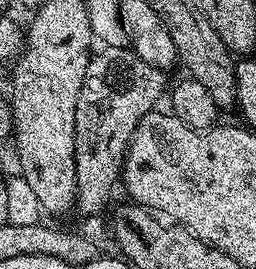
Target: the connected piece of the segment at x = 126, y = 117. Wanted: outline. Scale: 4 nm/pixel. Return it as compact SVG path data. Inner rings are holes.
M108 45L100 48L92 56L89 67L85 71L85 83L81 83L81 95L77 95L77 111L75 112L75 166L77 167L77 187L75 188L75 204L78 212L91 217L99 213L107 205L115 184L120 184L123 172L123 158L127 156L127 145L135 133L136 127L146 113L152 112L159 100L164 100L169 89L168 74L138 57L131 47Z

